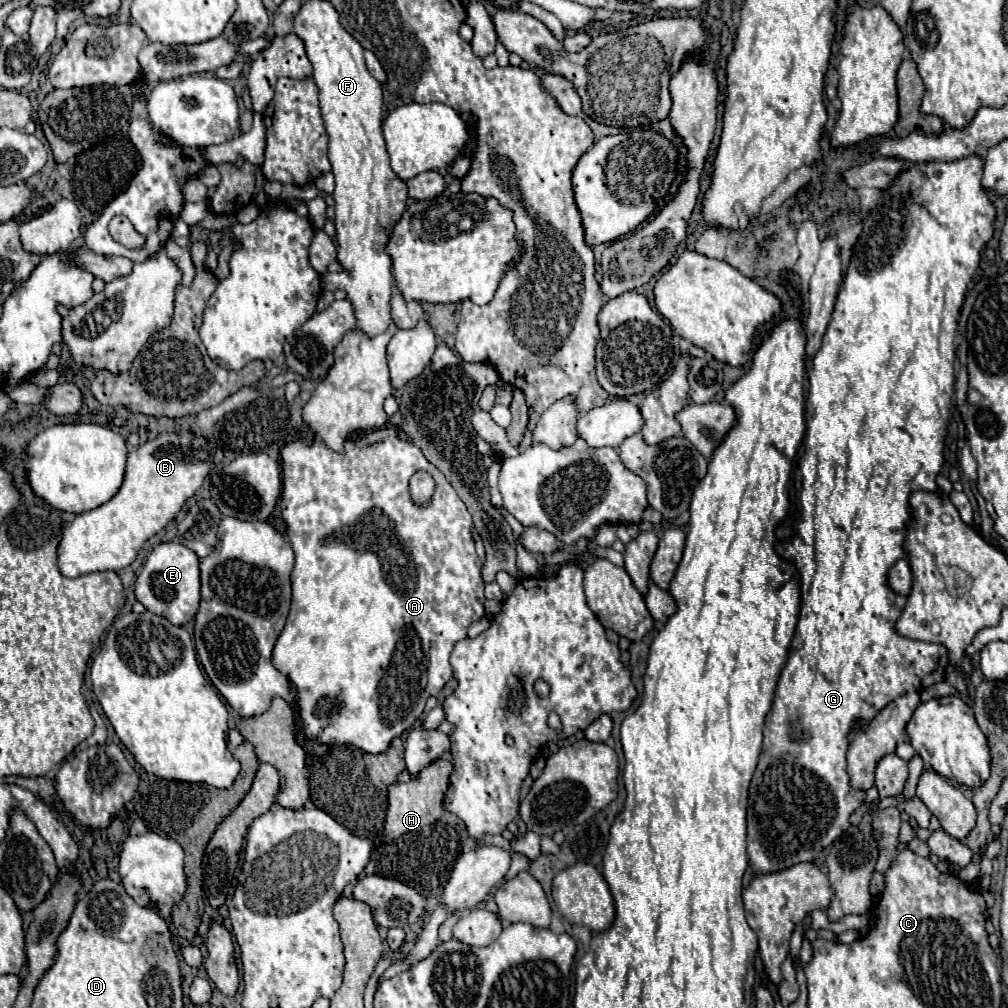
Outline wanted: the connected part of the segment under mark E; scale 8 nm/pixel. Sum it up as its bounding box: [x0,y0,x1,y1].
[134,542,200,626]

